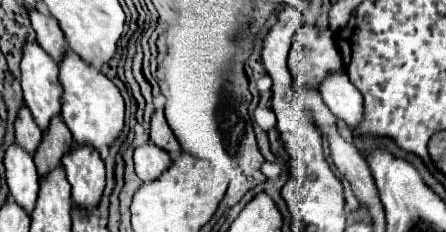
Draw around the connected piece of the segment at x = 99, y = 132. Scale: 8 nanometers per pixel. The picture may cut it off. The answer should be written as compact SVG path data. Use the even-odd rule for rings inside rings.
M70 47L58 63L58 81L62 85L62 119L74 135L76 143L88 143L98 151L108 147L124 127L124 99L118 87L102 75L100 69L84 63Z

